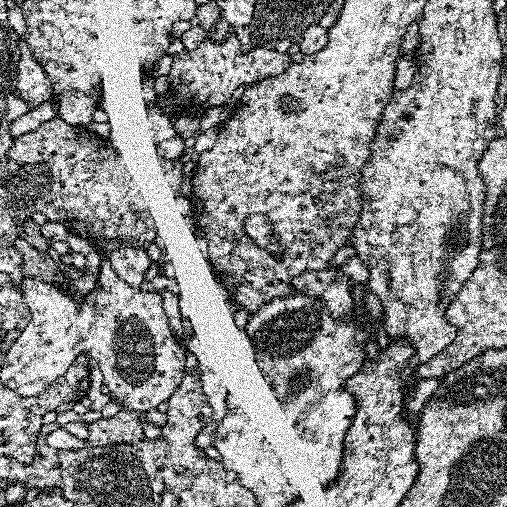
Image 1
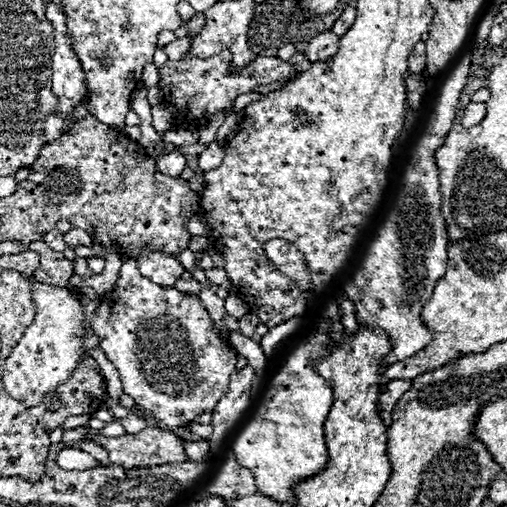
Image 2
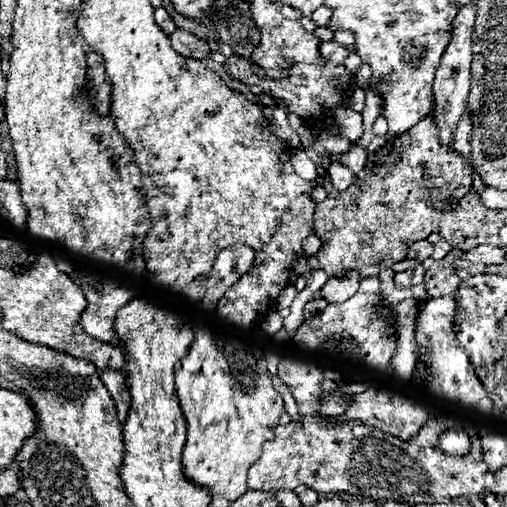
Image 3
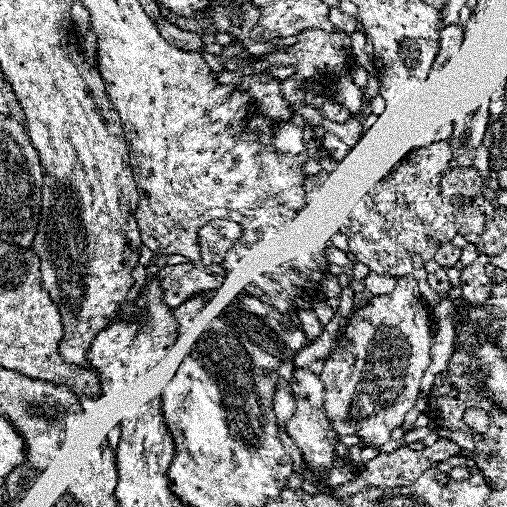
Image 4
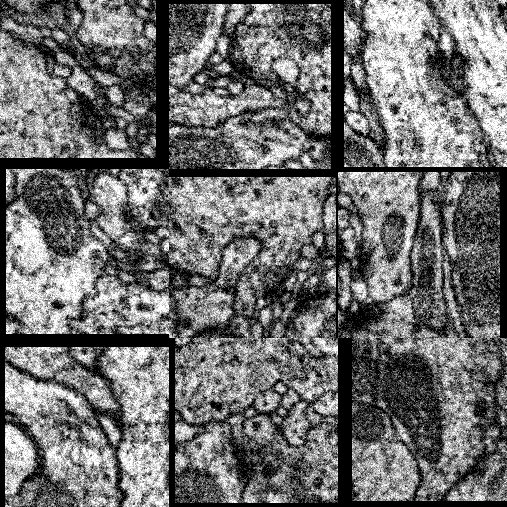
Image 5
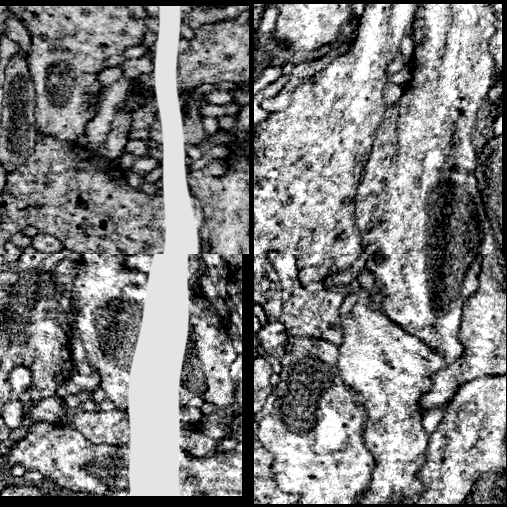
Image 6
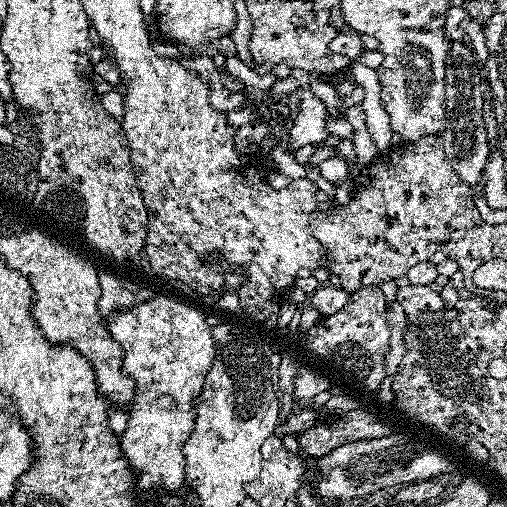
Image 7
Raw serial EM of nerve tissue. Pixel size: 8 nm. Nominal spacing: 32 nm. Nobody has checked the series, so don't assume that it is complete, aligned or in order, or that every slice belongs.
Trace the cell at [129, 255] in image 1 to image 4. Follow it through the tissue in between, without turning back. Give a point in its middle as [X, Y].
[375, 284]

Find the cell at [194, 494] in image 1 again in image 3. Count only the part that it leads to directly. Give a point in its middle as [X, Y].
[362, 460]

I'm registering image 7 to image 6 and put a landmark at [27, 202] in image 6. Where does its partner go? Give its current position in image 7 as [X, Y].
[447, 219]

